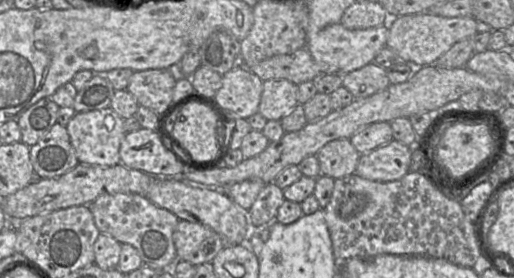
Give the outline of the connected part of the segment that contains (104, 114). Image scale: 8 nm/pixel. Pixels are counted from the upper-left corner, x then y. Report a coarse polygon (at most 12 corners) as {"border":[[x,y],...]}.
{"border":[[110,107],[66,126],[79,163],[120,162],[124,119]]}

